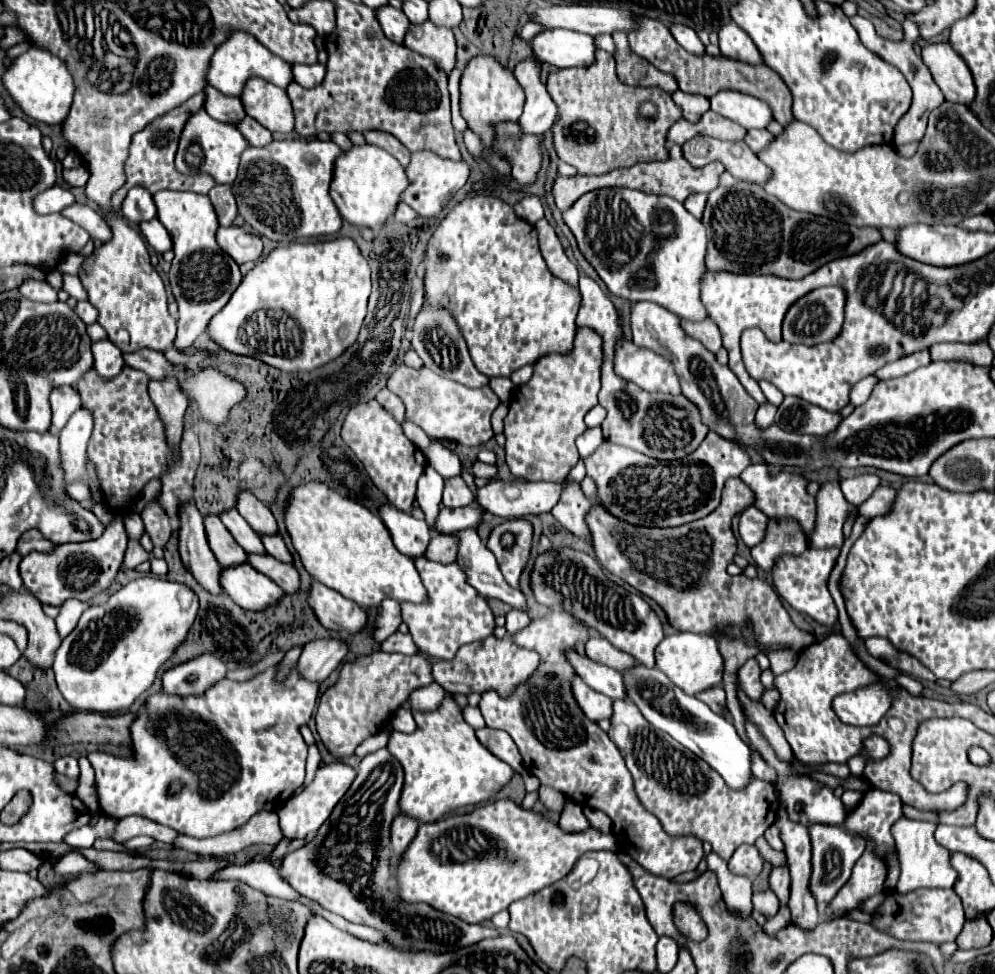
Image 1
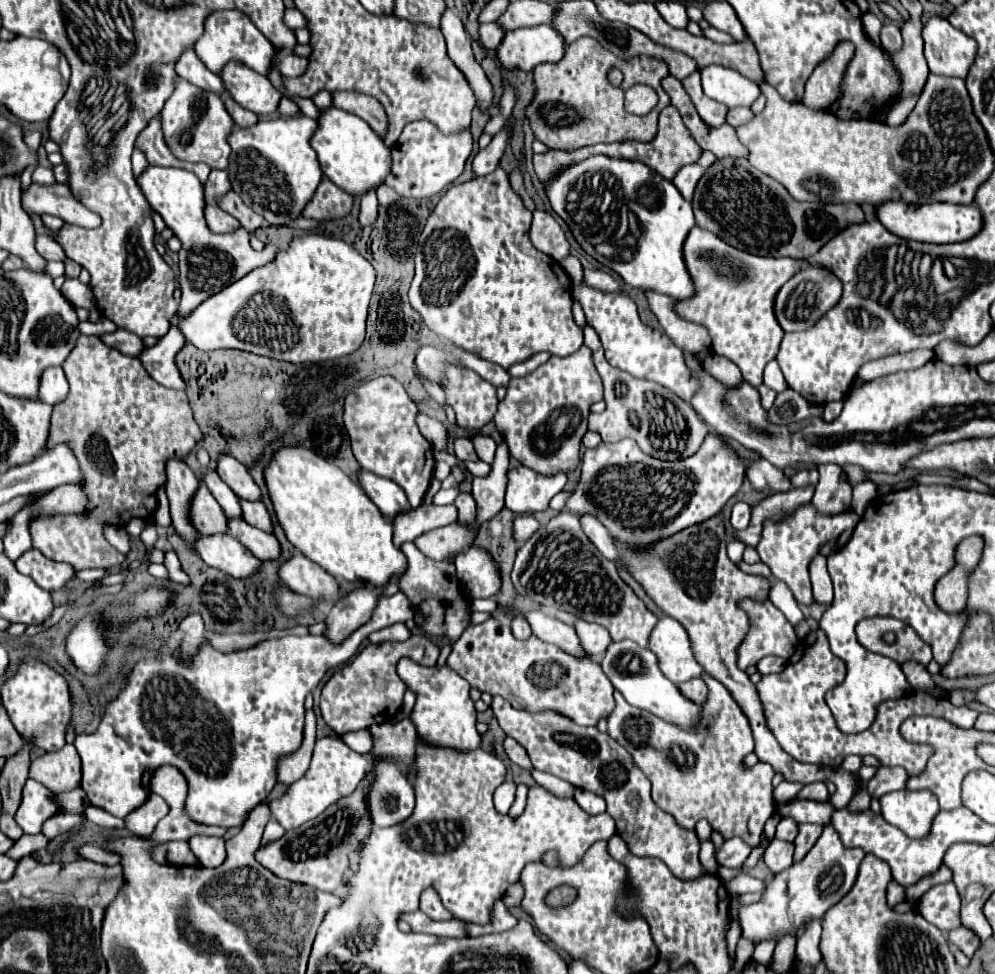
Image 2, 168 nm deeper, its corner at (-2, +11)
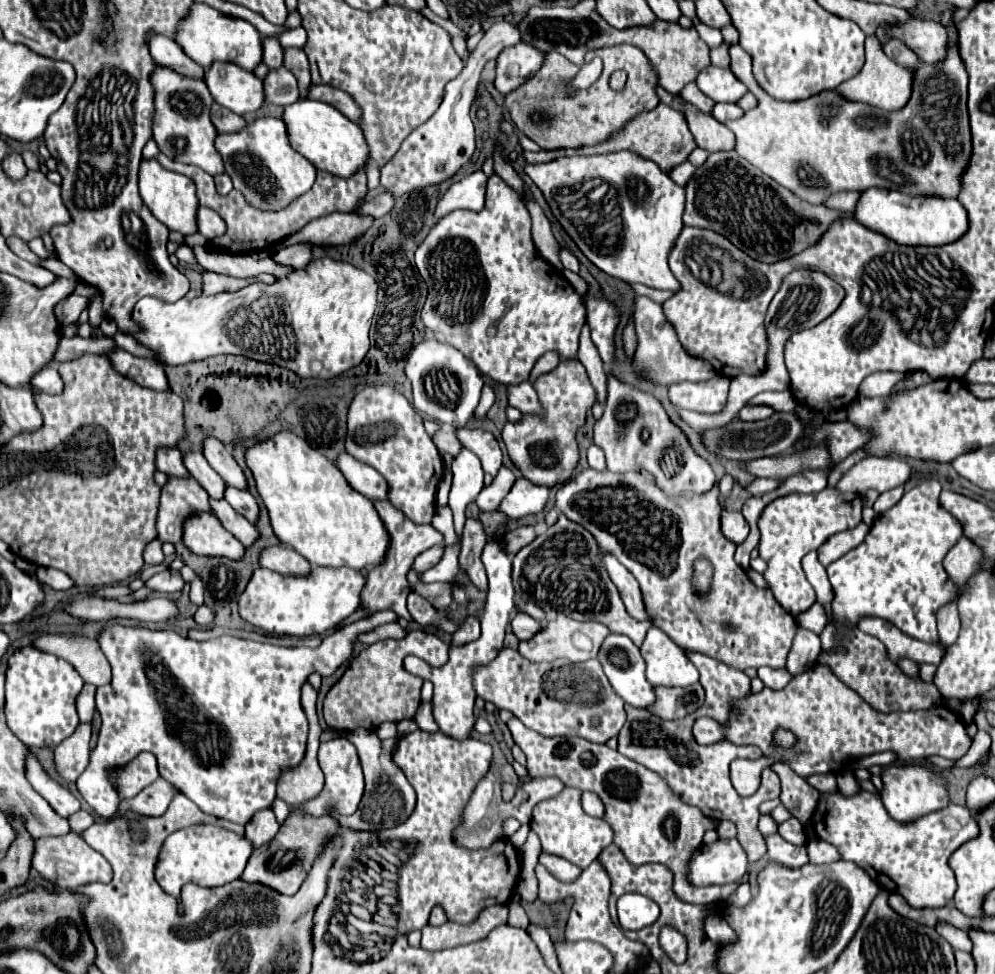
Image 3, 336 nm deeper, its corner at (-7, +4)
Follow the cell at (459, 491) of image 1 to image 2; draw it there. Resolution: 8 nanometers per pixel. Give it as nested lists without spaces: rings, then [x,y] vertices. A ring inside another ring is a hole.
[[[460,493],[454,501],[456,509],[458,509],[458,521],[462,523],[472,523],[474,515],[476,515],[476,501],[470,493]]]

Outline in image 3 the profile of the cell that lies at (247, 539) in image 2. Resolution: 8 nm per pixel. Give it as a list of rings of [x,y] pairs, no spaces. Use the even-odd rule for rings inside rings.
[[[209,500],[211,504],[211,512],[221,520],[221,524],[235,536],[235,538],[239,538],[239,542],[247,548],[247,546],[251,546],[255,540],[257,540],[257,530],[255,530],[255,526],[245,518],[245,516],[241,516],[239,512],[235,512],[231,506],[229,506],[229,502],[225,502],[225,500]]]

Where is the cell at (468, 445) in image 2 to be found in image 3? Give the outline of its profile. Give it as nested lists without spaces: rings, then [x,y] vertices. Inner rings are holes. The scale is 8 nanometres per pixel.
[[[441,424],[439,430],[433,434],[433,442],[435,442],[437,450],[447,452],[447,454],[451,454],[451,456],[455,456],[455,454],[459,452],[459,448],[461,448],[461,442],[457,440],[455,432],[453,432],[449,426],[443,426],[443,424]]]

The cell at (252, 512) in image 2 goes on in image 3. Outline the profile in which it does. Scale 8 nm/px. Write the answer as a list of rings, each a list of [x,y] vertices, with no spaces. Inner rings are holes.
[[[227,486],[225,488],[225,500],[239,512],[243,514],[249,522],[257,522],[259,518],[259,506],[255,502],[255,498],[247,492],[247,490],[239,490],[239,488],[233,488],[233,486]]]

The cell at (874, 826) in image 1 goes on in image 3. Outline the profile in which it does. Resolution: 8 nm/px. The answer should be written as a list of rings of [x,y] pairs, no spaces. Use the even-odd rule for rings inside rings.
[[[839,790],[821,794],[811,822],[817,838],[833,844],[843,860],[859,864],[883,890],[901,894],[913,908],[943,908],[953,900],[957,884],[947,860],[961,844],[979,834],[979,826],[965,806],[949,804],[903,824],[889,816],[879,794],[865,790],[847,798]]]

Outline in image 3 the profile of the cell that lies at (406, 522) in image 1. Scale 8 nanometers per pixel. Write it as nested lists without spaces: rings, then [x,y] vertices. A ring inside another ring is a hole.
[[[347,452],[339,454],[335,464],[343,472],[343,476],[351,484],[351,488],[361,492],[369,500],[387,500],[387,482],[369,464],[355,460]]]

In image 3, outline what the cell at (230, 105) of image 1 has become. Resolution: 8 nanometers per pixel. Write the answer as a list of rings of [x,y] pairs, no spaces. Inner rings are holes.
[[[153,34],[149,38],[149,52],[151,58],[161,66],[175,66],[175,70],[183,70],[183,74],[195,74],[195,78],[203,78],[203,68],[195,66],[195,62],[191,62],[191,58],[187,58],[179,46],[163,34]]]

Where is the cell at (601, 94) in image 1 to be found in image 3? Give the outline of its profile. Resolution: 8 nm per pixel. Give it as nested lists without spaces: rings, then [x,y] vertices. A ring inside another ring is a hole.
[[[619,44],[589,50],[585,54],[585,62],[591,62],[593,58],[603,60],[601,76],[589,88],[579,90],[573,96],[565,94],[565,84],[579,72],[579,66],[555,52],[547,52],[545,62],[537,70],[537,74],[505,96],[505,108],[509,110],[515,126],[541,148],[553,150],[597,144],[603,138],[607,138],[607,134],[621,130],[631,118],[635,118],[637,112],[653,110],[659,104],[659,98],[655,94],[655,72],[651,70],[647,56],[639,52],[635,46]],[[615,70],[627,72],[627,82],[623,90],[613,90],[609,86],[609,76]]]

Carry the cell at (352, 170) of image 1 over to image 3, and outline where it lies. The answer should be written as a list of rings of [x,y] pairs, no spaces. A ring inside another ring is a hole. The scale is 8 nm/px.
[[[297,100],[283,110],[283,122],[291,148],[305,156],[315,168],[327,170],[337,176],[351,176],[357,168],[363,168],[369,160],[367,142],[355,122],[345,118],[339,110],[317,100]]]

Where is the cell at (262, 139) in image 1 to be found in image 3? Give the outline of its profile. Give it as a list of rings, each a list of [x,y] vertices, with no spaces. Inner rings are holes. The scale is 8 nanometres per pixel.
[[[219,104],[211,106],[211,122],[213,122],[215,130],[221,132],[221,134],[223,132],[237,132],[237,130],[241,130],[247,124],[243,120],[243,116],[235,114],[235,112],[219,106]]]

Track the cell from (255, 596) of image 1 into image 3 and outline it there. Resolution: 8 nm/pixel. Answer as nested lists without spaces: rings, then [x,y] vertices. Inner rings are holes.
[[[195,512],[183,520],[183,542],[199,556],[243,558],[243,544],[223,528],[211,512]]]

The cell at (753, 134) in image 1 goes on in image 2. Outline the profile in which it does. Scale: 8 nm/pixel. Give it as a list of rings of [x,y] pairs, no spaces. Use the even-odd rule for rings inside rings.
[[[738,107],[738,109],[730,109],[728,111],[728,125],[732,125],[732,127],[746,125],[752,119],[754,119],[754,113],[748,107]]]

